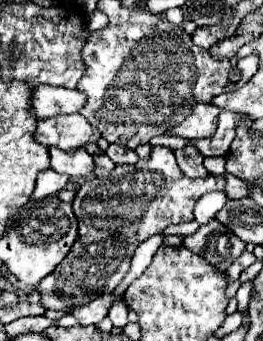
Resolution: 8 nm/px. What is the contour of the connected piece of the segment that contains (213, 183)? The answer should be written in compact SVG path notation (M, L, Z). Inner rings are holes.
M153 147L151 155L147 159L139 159L135 165L117 165L107 177L93 177L85 181L73 201L73 211L79 219L79 239L69 251L69 257L65 257L65 261L61 261L61 265L55 269L55 273L37 285L43 307L71 311L79 319L79 325L97 325L107 315L111 307L111 289L115 289L127 275L137 245L155 233L163 233L163 229L171 223L193 221L193 207L201 195L221 191L223 187L225 179L221 175L208 174L203 179L185 177L175 161L173 151L165 147Z

